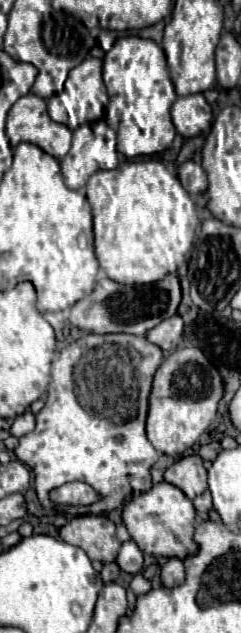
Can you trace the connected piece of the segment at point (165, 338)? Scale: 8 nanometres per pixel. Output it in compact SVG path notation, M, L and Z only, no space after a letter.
M179 314L163 320L159 326L147 332L147 340L157 344L163 352L173 352L183 336L183 318Z

